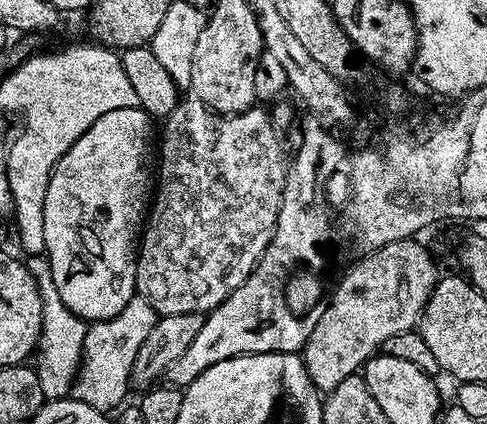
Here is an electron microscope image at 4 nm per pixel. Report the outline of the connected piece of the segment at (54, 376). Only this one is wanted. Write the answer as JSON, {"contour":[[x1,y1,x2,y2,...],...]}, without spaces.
{"contour":[[45,254,27,256,24,262,32,278,35,279,43,305,43,327,37,341,34,368,45,400,61,400,71,392,72,384,78,374,88,325,83,318,70,311,62,302,58,287,54,284,53,271]]}

